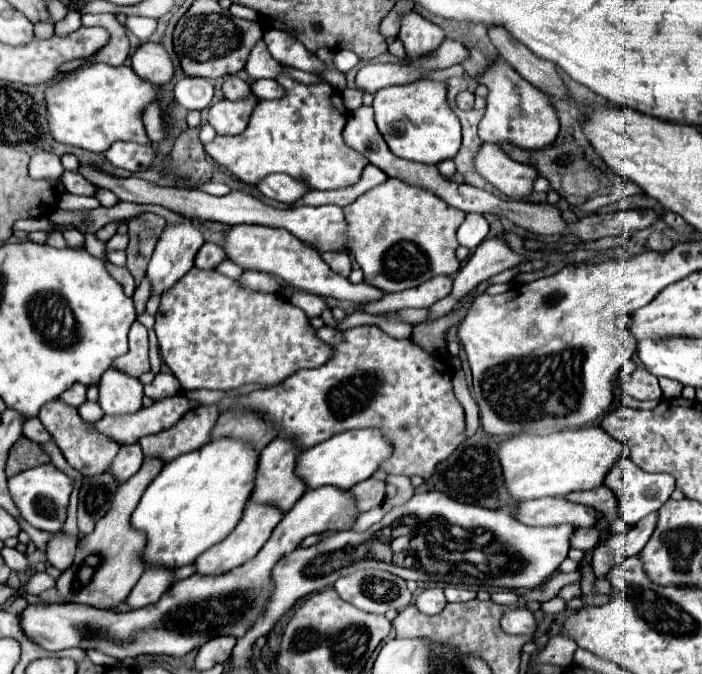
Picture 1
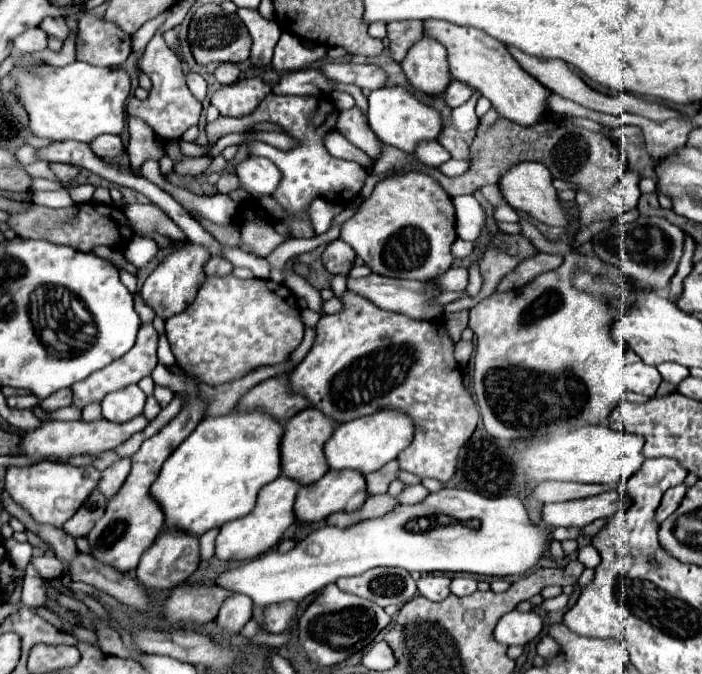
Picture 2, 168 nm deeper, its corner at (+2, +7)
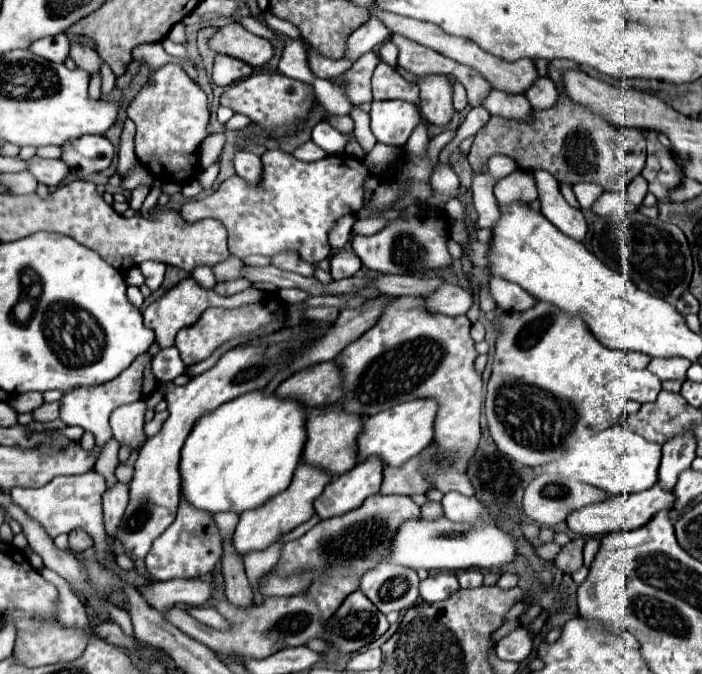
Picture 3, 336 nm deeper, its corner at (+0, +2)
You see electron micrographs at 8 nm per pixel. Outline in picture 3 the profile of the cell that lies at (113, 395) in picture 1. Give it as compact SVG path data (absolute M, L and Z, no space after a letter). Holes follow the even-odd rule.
M134 401L134 403L128 403L128 405L116 407L110 415L110 425L112 425L112 431L114 431L114 439L130 445L132 449L138 449L146 439L146 435L142 431L144 413L146 413L146 403L144 401Z

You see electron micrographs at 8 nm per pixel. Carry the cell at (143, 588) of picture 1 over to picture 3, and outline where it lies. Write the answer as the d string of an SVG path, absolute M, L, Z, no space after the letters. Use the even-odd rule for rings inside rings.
M182 499L174 523L152 543L152 549L146 555L146 569L156 581L168 581L178 577L202 577L214 569L220 557L222 541L214 525L214 517L210 513L194 509Z

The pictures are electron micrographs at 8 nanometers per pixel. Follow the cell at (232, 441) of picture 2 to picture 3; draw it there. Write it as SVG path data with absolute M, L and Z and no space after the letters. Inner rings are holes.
M250 391L242 397L236 397L234 401L220 405L216 411L200 417L188 435L180 457L182 497L192 507L212 515L224 511L234 511L240 515L244 511L258 509L270 497L282 493L290 485L292 473L300 463L304 443L304 407L298 401L294 403L292 399L278 399L260 391Z

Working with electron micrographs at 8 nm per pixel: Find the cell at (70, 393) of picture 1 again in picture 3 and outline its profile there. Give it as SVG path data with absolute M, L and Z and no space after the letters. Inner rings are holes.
M60 401L44 403L44 405L40 405L38 409L34 409L32 415L34 415L36 421L42 421L42 423L54 421L54 419L58 419L58 415L60 415Z

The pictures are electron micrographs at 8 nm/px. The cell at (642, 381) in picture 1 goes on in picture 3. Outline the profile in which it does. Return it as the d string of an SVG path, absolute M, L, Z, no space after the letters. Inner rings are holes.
M648 369L642 371L626 371L626 375L622 377L622 393L628 399L640 401L640 403L648 403L654 401L660 393L660 379L656 375L652 375Z

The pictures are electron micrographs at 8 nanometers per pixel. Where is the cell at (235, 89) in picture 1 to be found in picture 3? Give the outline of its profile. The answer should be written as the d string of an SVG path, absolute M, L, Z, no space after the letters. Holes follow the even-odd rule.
M216 55L214 59L214 73L212 73L212 79L216 85L220 87L228 87L244 77L250 77L252 75L252 67L246 65L244 61L238 61L238 59L230 59L226 55Z

